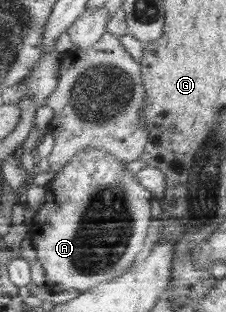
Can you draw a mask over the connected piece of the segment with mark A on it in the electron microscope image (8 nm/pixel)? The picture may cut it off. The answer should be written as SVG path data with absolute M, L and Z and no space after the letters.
M88 148L72 159L47 189L46 205L38 212L36 225L31 232L34 249L47 273L47 290L62 293L73 289L84 294L129 273L138 255L143 255L142 245L150 225L152 195L134 179L134 173L126 168L126 162L106 150Z

